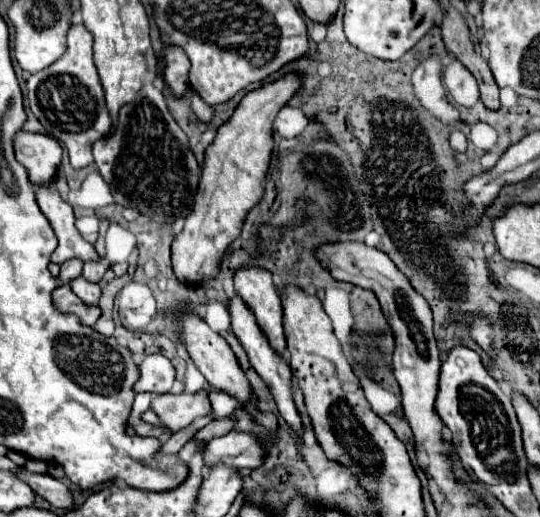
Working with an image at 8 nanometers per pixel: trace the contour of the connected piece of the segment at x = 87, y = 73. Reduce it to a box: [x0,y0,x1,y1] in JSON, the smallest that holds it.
[28,25,110,167]

